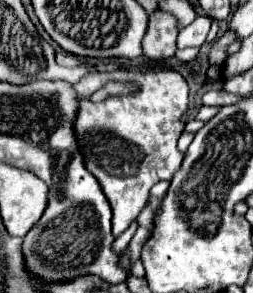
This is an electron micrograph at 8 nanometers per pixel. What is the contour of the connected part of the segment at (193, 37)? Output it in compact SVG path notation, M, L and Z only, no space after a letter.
M198 16L190 26L186 26L180 34L178 34L178 48L186 48L186 46L202 46L208 32L210 32L212 20L208 16Z

